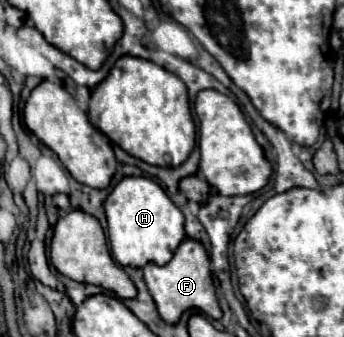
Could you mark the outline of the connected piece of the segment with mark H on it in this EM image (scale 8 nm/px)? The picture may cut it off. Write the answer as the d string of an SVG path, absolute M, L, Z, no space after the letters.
M124 177L104 199L108 219L108 241L120 265L144 267L146 263L166 265L186 237L184 215L170 201L164 189L148 177Z

